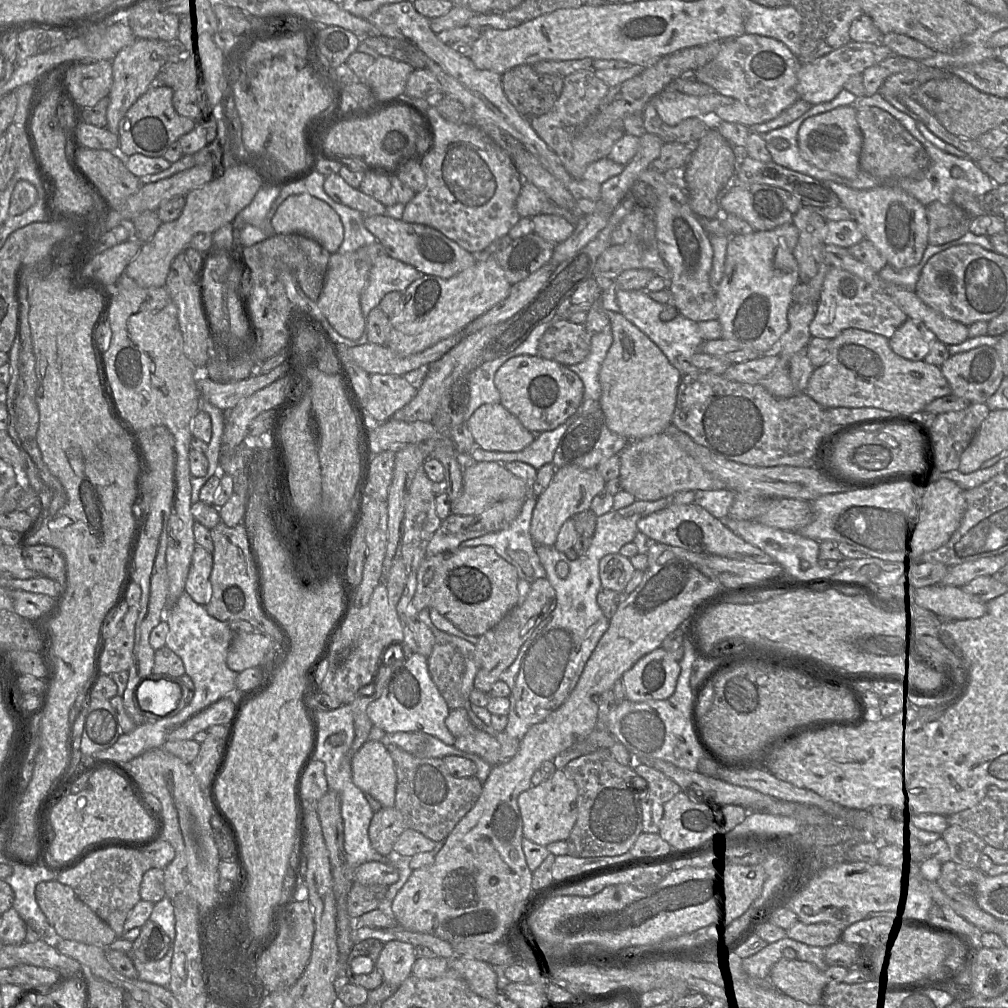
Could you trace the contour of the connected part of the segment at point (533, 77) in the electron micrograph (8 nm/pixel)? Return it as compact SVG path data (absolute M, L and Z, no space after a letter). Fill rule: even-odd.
M527 64L504 72L501 82L508 100L527 119L548 113L563 89L562 77L538 73Z

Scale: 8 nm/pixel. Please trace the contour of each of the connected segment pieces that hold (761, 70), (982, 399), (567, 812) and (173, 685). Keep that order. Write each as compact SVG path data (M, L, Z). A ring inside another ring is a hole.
M743 33L722 41L716 57L695 70L692 78L711 86L718 94L734 99L733 104L720 106L706 115L750 127L777 117L799 99L796 91L798 65L797 57L782 42Z
M990 346L950 355L940 370L950 385L951 393L971 403L986 403L1004 377L999 355Z
M556 769L549 779L520 793L517 803L523 822L524 838L545 847L553 842L566 841L577 819L577 796L575 782L563 769Z
M151 674L136 688L134 705L145 721L159 721L177 709L181 697L181 688L175 680Z

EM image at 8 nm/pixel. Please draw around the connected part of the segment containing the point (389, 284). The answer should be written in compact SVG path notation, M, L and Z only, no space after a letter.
M388 255L376 258L369 272L368 282L360 296L360 307L365 320L362 336L357 346L368 343L368 315L379 306L381 299L389 292L404 290L423 274L409 264Z

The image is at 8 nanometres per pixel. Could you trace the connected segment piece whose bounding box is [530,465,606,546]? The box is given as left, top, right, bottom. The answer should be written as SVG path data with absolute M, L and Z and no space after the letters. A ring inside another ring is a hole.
M576 465L557 468L548 487L537 497L533 509L530 535L535 545L554 545L563 523L590 509L593 498L605 488L605 484L597 468L584 469Z

